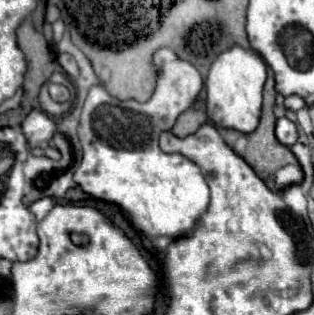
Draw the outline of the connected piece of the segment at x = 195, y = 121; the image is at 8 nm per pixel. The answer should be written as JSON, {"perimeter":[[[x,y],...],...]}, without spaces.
{"perimeter":[[[202,109],[184,111],[184,113],[180,115],[180,119],[176,121],[176,125],[172,127],[172,133],[174,133],[176,137],[188,137],[188,135],[196,133],[196,129],[198,129],[200,125],[204,125],[206,121],[208,121],[208,117],[206,117],[206,113],[204,113]]]}

